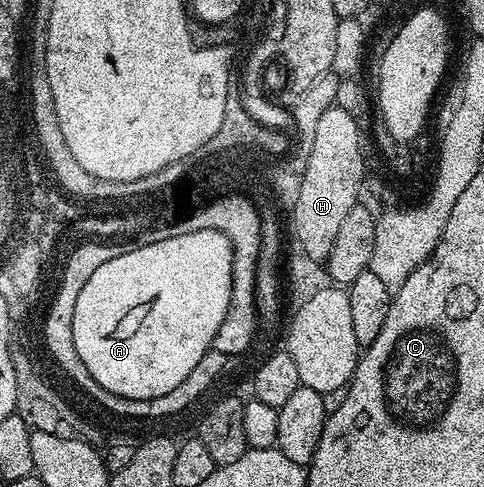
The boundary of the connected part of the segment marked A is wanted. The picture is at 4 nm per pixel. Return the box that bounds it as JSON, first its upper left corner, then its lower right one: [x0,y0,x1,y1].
[73,228,233,400]

